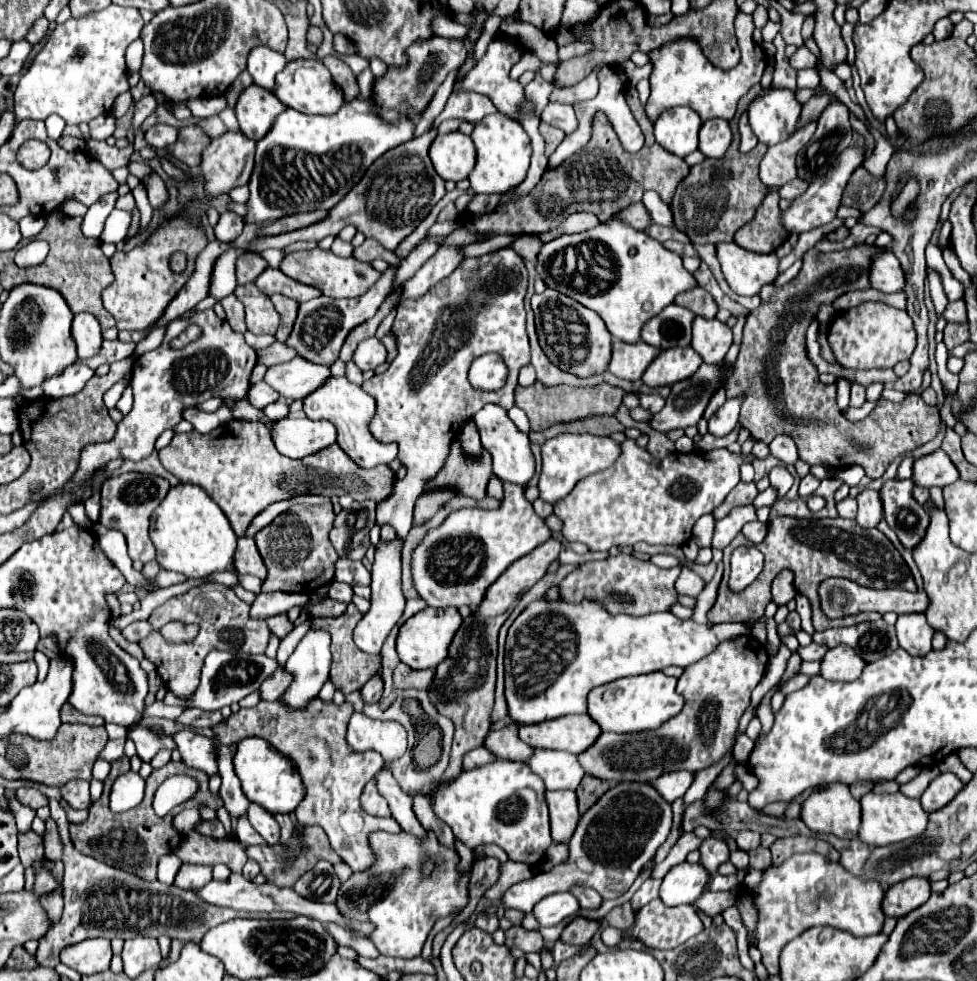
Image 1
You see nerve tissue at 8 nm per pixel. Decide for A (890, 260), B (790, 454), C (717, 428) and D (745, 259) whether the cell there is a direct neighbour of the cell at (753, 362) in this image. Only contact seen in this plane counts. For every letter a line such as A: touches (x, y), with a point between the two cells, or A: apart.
A: touches (871, 265)
B: touches (793, 441)
C: touches (741, 404)
D: touches (764, 285)

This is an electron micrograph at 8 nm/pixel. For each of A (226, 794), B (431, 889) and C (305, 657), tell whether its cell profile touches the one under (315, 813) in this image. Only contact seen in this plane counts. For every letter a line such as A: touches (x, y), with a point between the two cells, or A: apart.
A: touches (224, 745)
B: touches (372, 849)
C: touches (297, 708)

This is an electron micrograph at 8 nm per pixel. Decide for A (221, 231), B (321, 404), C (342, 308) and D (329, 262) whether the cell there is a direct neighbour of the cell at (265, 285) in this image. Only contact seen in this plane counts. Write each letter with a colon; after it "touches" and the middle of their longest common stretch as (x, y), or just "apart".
A: apart
B: apart
C: touches (310, 299)
D: touches (300, 281)

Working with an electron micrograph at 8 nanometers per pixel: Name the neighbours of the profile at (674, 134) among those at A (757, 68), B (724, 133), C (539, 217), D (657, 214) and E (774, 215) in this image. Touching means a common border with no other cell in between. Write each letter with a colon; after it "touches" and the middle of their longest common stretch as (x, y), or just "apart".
A: touches (679, 106)
B: touches (698, 136)
C: touches (669, 151)
D: apart
E: apart

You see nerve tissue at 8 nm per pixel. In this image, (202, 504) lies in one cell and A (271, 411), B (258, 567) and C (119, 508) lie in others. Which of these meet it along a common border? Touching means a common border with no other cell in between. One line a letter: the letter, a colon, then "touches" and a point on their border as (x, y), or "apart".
A: apart
B: touches (235, 552)
C: touches (150, 523)

